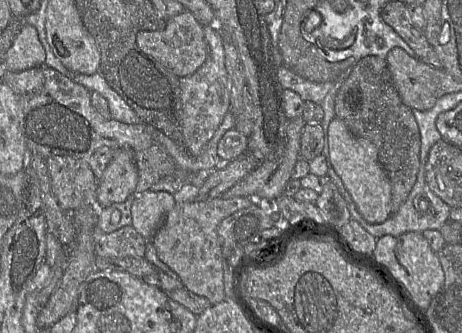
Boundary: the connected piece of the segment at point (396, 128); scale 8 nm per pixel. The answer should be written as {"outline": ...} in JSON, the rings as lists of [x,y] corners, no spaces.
{"outline":[[[374,55],[360,59],[339,88],[334,110],[335,116],[344,122],[352,135],[368,139],[377,147],[379,162],[391,185],[392,213],[397,212],[417,179],[420,164],[420,131],[412,110],[402,102],[392,82],[386,60]]]}

